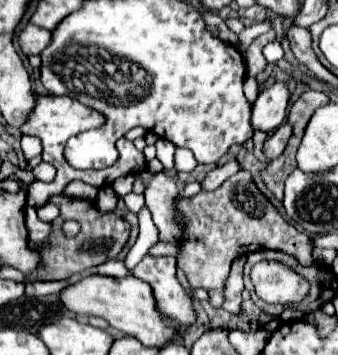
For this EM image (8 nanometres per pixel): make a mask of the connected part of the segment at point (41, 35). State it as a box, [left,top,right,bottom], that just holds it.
[19,24,51,56]

